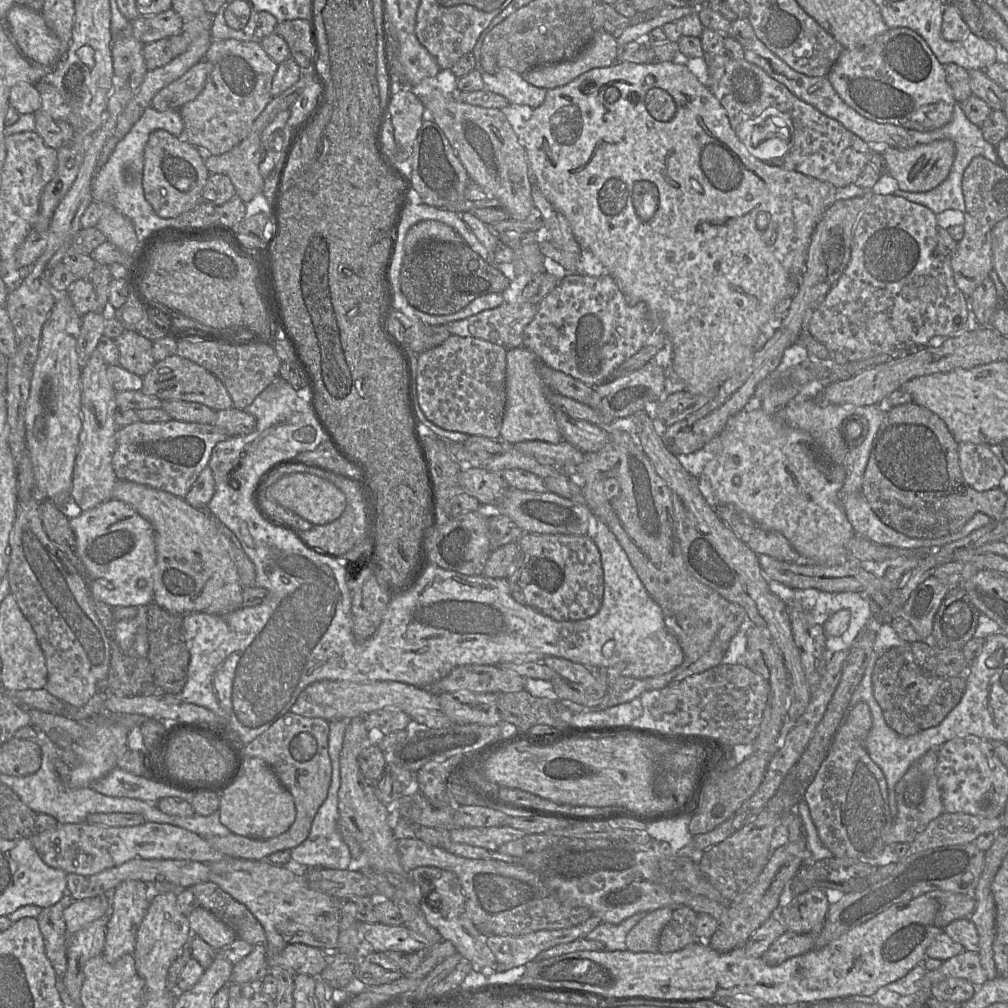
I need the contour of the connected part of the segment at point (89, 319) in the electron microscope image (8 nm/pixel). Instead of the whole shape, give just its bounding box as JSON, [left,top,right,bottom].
[77,311,106,368]

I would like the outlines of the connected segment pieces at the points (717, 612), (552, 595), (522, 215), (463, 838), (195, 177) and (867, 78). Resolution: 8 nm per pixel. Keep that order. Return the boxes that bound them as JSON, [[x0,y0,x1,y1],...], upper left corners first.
[[576,430,726,661],[506,533,604,621],[410,77,535,220],[449,827,527,851],[143,129,210,218],[827,28,956,132]]

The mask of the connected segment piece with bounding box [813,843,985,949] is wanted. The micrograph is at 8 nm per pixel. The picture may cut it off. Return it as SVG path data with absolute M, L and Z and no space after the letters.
M973 843L944 846L909 854L893 864L895 868L880 881L875 884L870 884L869 887L862 891L844 894L839 901L829 905L823 927L818 933L813 949L820 949L828 945L842 934L865 923L893 905L908 902L932 891L947 891L973 896L984 868L985 851L977 848Z

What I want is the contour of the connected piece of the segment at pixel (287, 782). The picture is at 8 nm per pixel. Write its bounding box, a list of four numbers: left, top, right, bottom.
[206,711,332,860]

